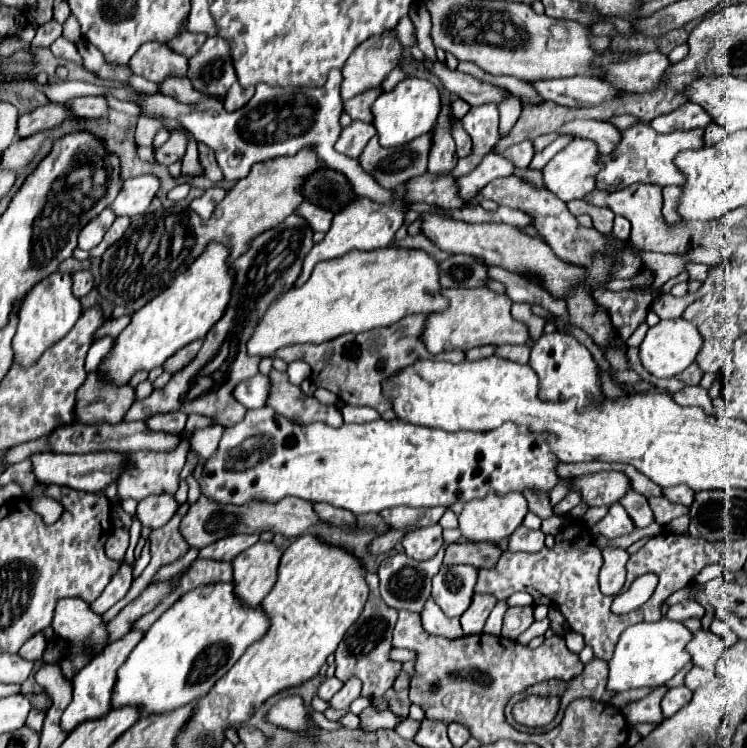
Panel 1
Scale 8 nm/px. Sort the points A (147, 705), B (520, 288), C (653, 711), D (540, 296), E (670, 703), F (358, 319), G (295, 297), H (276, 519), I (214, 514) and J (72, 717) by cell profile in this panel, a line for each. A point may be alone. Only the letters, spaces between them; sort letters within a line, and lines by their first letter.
A
B D
C
E
F G
H I
J

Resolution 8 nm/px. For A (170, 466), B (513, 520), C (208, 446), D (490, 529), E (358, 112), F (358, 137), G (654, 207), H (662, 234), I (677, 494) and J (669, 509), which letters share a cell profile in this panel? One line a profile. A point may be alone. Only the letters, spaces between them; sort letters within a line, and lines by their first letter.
A
B D
C
E
F
G H
I
J

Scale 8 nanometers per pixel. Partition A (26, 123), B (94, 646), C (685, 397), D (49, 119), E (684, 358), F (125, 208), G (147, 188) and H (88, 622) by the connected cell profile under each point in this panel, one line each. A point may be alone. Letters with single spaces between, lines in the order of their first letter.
A D
B H
C
E
F G

